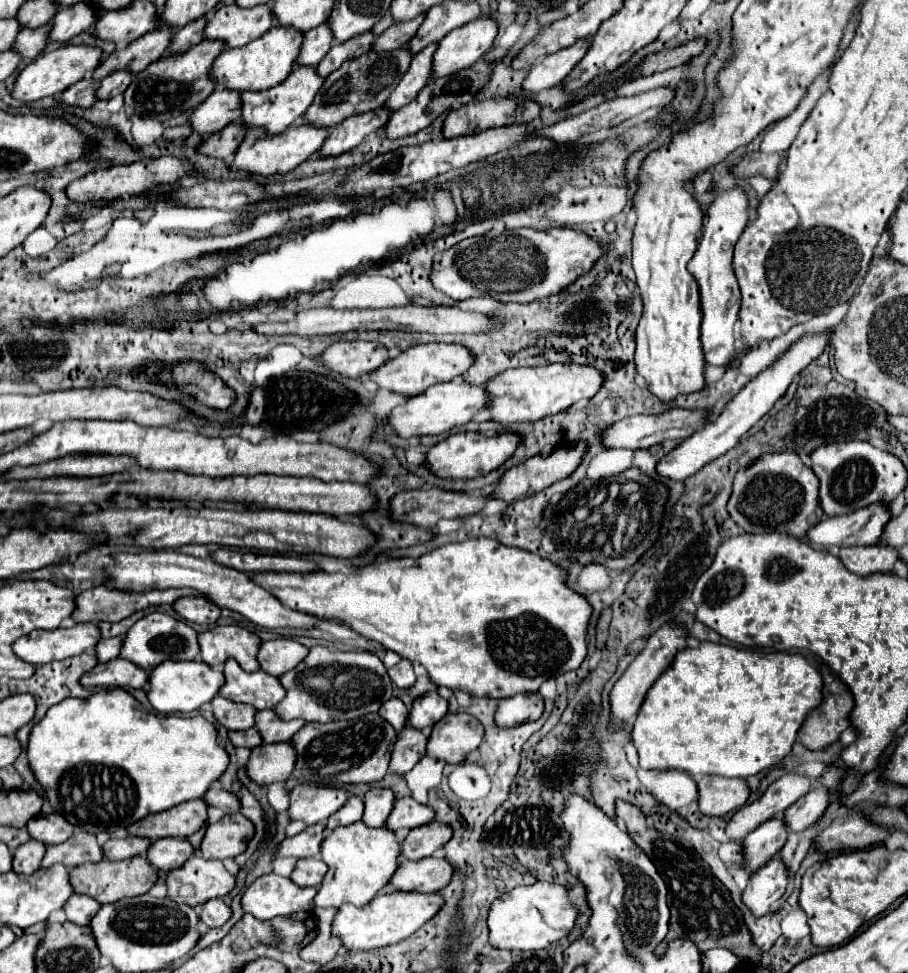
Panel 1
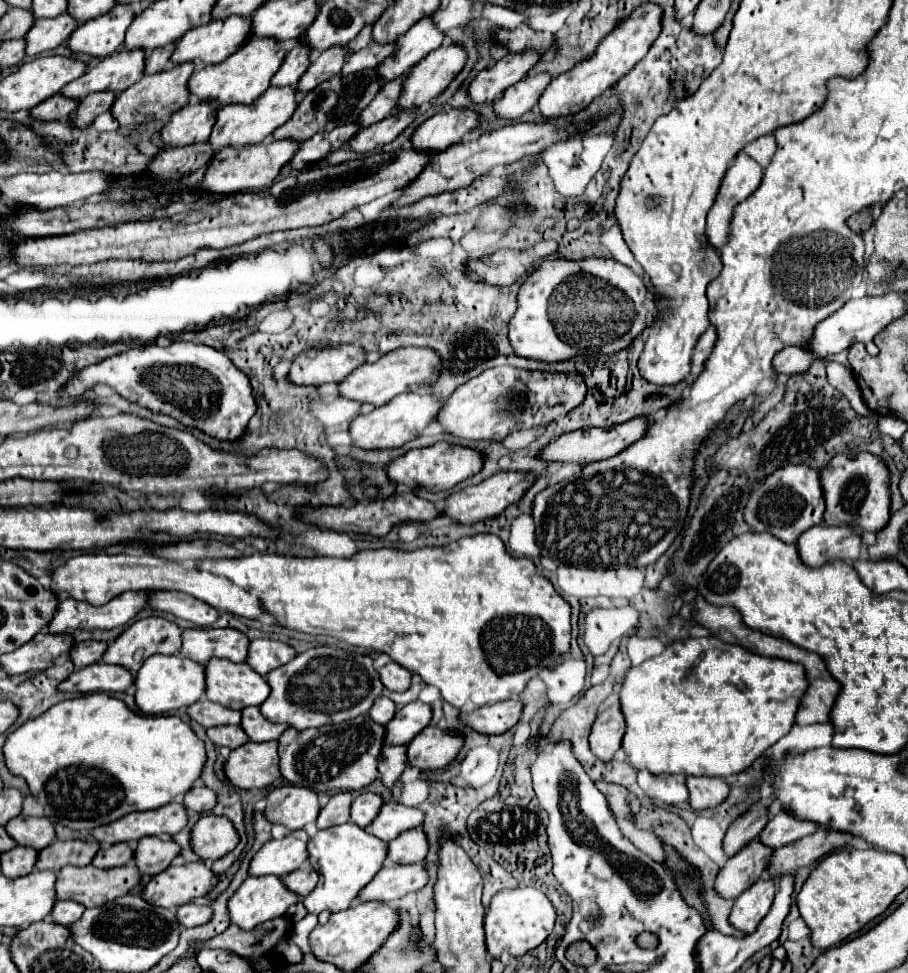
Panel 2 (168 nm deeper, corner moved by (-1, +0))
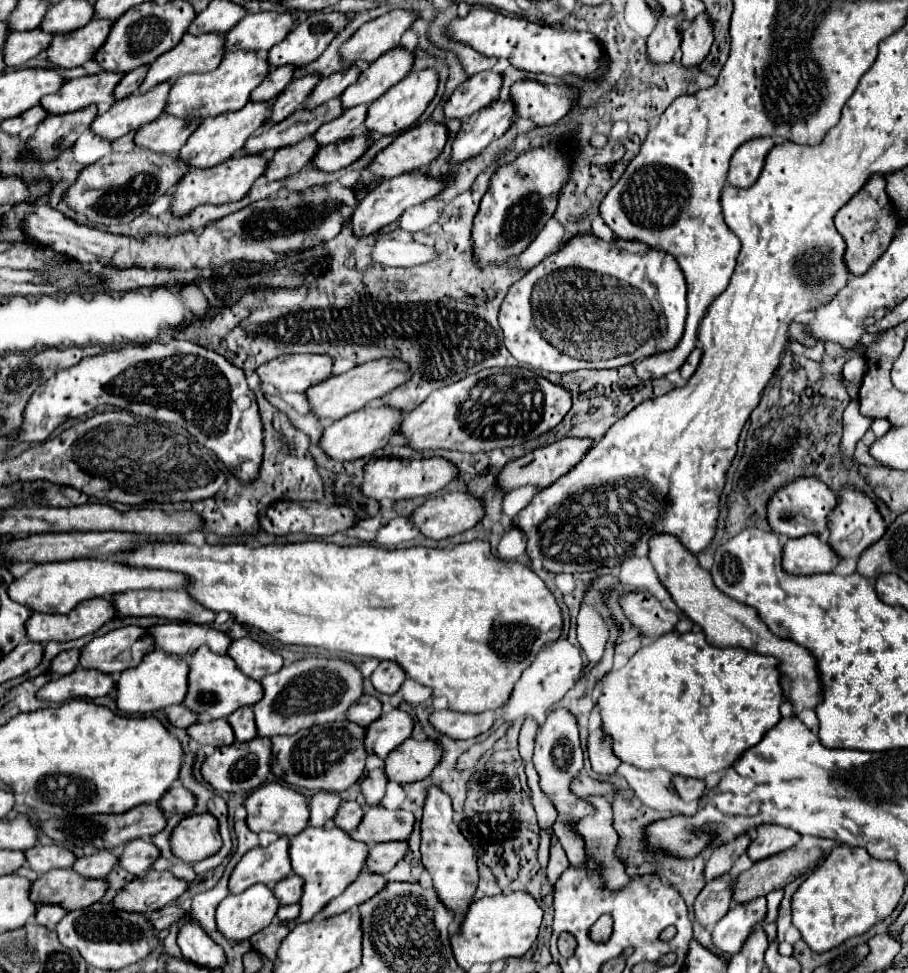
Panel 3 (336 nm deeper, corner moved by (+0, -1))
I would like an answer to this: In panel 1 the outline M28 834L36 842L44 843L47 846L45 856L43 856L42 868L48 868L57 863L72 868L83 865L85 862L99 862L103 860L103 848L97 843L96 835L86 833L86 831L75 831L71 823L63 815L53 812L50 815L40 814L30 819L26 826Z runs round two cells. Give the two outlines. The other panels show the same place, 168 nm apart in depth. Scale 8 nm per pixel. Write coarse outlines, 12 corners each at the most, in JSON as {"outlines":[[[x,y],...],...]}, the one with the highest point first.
{"outlines":[[[56,812],[35,816],[26,828],[46,846],[64,843],[75,833]],[[75,831],[48,845],[42,868],[103,860],[96,835]]]}

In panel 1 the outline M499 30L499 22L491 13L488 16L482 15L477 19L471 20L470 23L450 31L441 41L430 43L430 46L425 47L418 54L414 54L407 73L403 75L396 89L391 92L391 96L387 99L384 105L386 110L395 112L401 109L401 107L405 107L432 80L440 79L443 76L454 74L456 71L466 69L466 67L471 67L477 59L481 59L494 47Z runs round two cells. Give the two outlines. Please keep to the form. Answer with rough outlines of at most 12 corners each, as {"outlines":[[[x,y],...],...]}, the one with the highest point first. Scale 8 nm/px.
{"outlines":[[[490,13],[447,33],[432,80],[471,67],[494,47]],[[439,42],[414,54],[407,73],[384,105],[395,112],[432,82]]]}

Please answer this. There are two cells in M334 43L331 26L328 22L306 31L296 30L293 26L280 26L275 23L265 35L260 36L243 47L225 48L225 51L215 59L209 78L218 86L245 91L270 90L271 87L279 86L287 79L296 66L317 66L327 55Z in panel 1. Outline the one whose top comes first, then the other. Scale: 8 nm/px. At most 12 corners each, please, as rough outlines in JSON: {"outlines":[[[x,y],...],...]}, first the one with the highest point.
{"outlines":[[[328,22],[306,31],[296,64],[317,66],[333,43]],[[275,23],[243,47],[225,48],[209,78],[270,90],[287,79],[304,33]]]}

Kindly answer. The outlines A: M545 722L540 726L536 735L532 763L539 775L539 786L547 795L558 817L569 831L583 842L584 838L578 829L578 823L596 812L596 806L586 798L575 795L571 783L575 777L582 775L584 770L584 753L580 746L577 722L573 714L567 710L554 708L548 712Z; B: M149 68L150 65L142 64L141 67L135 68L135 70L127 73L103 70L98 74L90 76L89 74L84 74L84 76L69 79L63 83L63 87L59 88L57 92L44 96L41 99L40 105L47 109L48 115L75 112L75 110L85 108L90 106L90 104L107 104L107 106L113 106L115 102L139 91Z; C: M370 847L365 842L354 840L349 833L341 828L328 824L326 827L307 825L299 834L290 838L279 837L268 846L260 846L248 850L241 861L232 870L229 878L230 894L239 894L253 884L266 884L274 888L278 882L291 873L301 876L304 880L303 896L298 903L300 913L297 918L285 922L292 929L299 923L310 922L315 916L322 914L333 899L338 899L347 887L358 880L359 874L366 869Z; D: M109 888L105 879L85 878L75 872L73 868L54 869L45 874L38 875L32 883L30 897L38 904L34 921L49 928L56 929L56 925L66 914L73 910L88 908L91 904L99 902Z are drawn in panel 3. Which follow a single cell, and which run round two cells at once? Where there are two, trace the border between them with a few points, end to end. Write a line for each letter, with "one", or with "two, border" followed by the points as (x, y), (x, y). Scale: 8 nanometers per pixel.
A: one
B: two, border (124, 73), (120, 82), (114, 88), (114, 96), (118, 100)
C: two, border (290, 839), (288, 855), (292, 872)
D: two, border (38, 905), (42, 903), (58, 904), (67, 913)

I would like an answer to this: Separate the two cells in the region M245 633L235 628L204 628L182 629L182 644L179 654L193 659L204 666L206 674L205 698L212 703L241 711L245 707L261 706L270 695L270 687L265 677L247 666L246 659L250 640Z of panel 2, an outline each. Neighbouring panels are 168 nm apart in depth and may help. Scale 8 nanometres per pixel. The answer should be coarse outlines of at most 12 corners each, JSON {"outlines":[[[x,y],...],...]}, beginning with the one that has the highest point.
{"outlines":[[[235,628],[182,629],[179,654],[245,663],[250,640]],[[210,658],[205,698],[241,711],[270,695],[247,663]]]}

